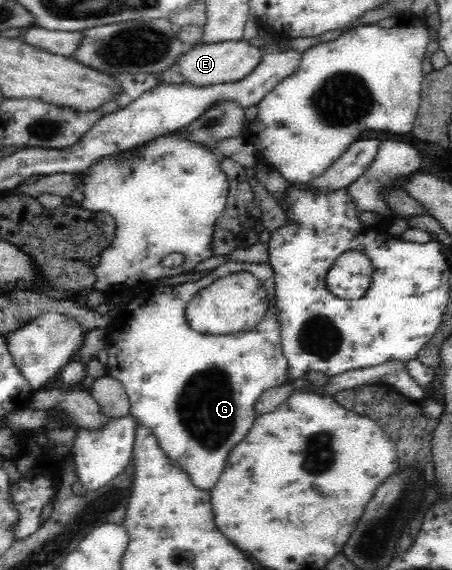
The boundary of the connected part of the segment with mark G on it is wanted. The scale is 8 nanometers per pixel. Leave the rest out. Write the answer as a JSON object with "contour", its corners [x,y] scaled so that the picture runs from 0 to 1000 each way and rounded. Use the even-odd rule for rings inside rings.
{"contour":[[[504,460],[429,495],[352,498],[334,509],[310,511],[281,535],[270,537],[235,575],[237,660],[272,674],[285,700],[285,726],[301,744],[334,753],[372,807],[416,830],[418,842],[438,858],[465,863],[500,819],[511,788],[551,765],[553,751],[571,732],[562,718],[569,700],[586,686],[637,667],[639,640],[622,604],[606,521],[604,472],[595,461]],[[533,475],[571,488],[588,509],[593,546],[582,561],[560,579],[522,588],[480,591],[423,577],[409,560],[409,542],[423,523],[438,509],[458,505],[485,488]]]}

